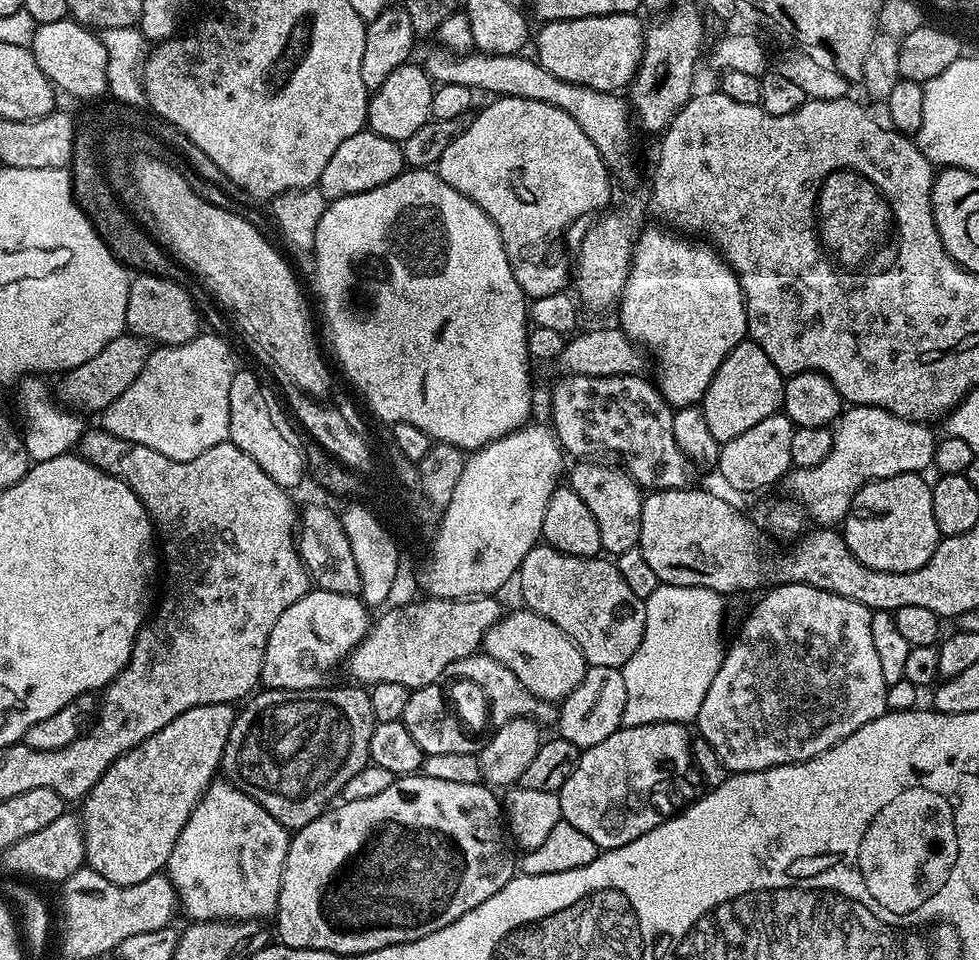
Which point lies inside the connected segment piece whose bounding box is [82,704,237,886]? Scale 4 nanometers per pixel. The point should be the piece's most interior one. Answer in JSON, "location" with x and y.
{"location":[132,816]}

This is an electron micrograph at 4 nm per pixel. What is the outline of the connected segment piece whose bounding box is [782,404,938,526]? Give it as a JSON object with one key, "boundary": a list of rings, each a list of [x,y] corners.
{"boundary":[[[858,404],[845,407],[841,411],[840,419],[832,428],[830,454],[826,454],[826,458],[822,458],[822,462],[818,462],[818,466],[792,468],[784,477],[782,488],[789,492],[787,495],[799,504],[811,519],[812,516],[816,519],[817,525],[839,525],[848,517],[848,512],[854,502],[854,494],[858,494],[858,490],[862,490],[862,486],[882,478],[894,478],[898,474],[910,474],[911,472],[920,474],[925,471],[923,468],[931,469],[933,467],[938,436],[935,436],[928,428],[931,427],[927,423],[907,420],[874,406]]]}

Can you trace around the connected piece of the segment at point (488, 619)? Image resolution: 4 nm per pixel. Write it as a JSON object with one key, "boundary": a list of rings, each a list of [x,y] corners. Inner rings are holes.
{"boundary":[[[492,596],[466,600],[423,599],[417,604],[404,604],[401,608],[389,607],[389,612],[369,627],[368,634],[346,661],[346,669],[356,679],[353,681],[357,685],[402,682],[402,686],[415,690],[435,684],[455,660],[481,651],[484,635],[502,615],[499,602]]]}

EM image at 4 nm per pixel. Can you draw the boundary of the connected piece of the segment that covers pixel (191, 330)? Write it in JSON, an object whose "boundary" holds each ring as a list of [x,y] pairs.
{"boundary":[[[137,275],[130,286],[126,302],[127,331],[156,346],[184,344],[193,340],[201,331],[200,316],[182,285],[183,283],[166,280],[162,276]]]}

